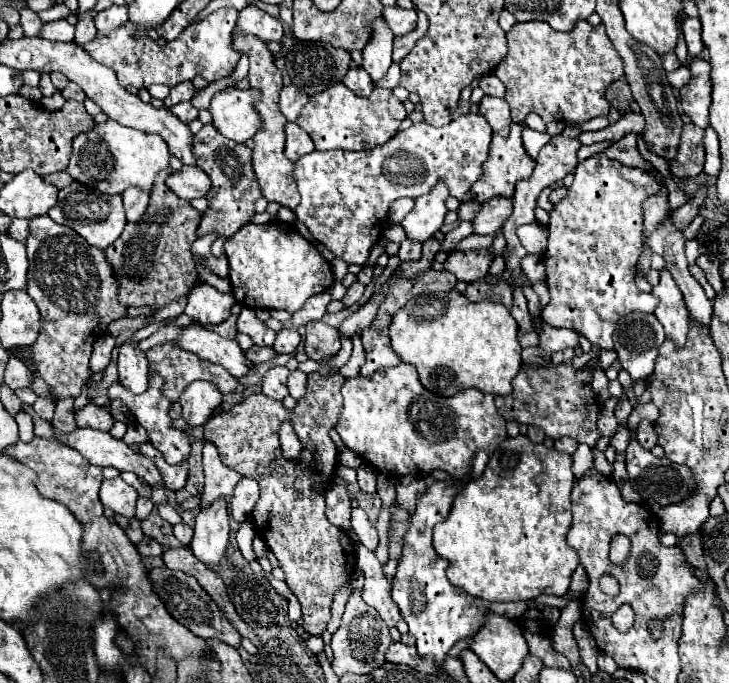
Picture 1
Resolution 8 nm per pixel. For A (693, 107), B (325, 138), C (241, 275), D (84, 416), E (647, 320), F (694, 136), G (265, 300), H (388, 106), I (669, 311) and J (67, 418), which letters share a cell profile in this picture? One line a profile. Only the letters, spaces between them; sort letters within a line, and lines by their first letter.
A
B H
C G
D
E
F
I
J

